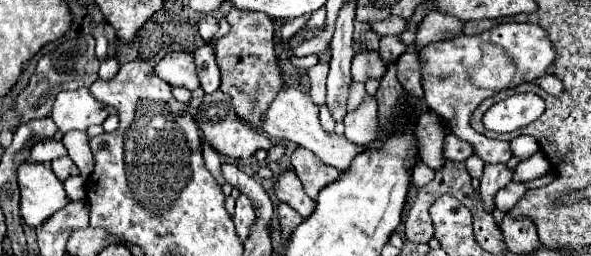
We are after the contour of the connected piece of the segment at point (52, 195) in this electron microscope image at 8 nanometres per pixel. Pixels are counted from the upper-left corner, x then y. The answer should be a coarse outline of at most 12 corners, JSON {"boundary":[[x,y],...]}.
{"boundary":[[19,164],[21,216],[43,224],[69,202],[45,164]]}

